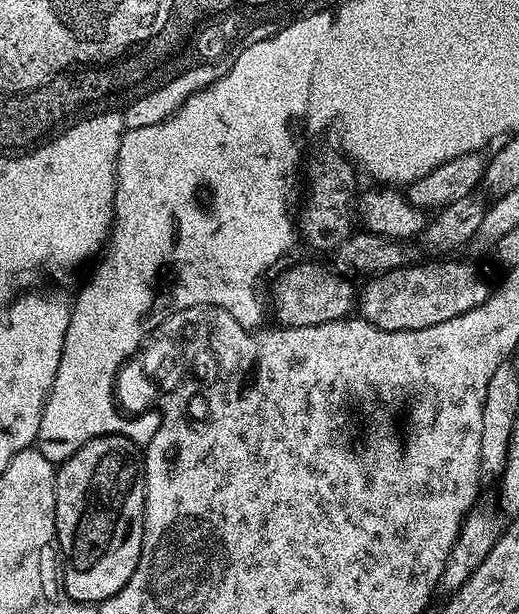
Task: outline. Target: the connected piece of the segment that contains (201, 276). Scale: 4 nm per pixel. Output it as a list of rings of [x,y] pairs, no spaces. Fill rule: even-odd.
[[[317,23],[289,25],[289,30],[280,33],[279,39],[270,39],[259,47],[249,48],[247,55],[240,57],[239,63],[234,63],[231,72],[225,73],[202,91],[189,96],[171,118],[145,129],[136,129],[135,135],[127,138],[127,143],[122,143],[119,162],[119,226],[118,232],[113,233],[113,245],[108,247],[111,256],[105,257],[103,271],[88,278],[85,282],[87,284],[80,289],[79,296],[73,299],[76,312],[69,321],[69,329],[65,333],[65,345],[61,353],[61,365],[57,365],[57,377],[53,377],[51,392],[47,395],[45,409],[41,413],[37,450],[51,463],[58,465],[65,462],[70,455],[77,453],[77,449],[81,449],[81,445],[85,445],[91,439],[102,435],[121,435],[128,430],[127,423],[123,420],[124,412],[120,410],[116,402],[116,375],[120,367],[144,346],[148,338],[147,327],[151,327],[152,322],[165,320],[175,311],[187,310],[193,306],[219,306],[231,313],[234,320],[243,328],[258,328],[258,323],[263,319],[263,307],[259,304],[259,278],[270,267],[277,266],[290,253],[291,246],[295,243],[295,235],[297,239],[297,227],[296,224],[295,227],[291,224],[290,211],[293,204],[291,190],[295,184],[297,141],[291,136],[290,131],[287,131],[287,119],[303,111],[305,73],[311,71],[311,55],[315,51],[313,44],[316,34]],[[202,191],[211,195],[211,211],[203,211],[203,199],[199,196]]]

